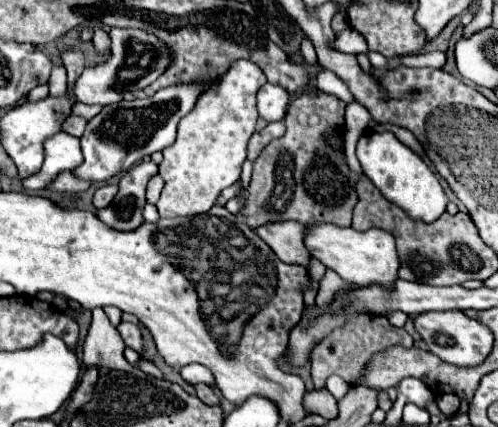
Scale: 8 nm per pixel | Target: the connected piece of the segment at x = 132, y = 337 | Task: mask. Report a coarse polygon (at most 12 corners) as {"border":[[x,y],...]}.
{"border":[[131,322],[117,326],[123,342],[141,352],[141,332]]}

